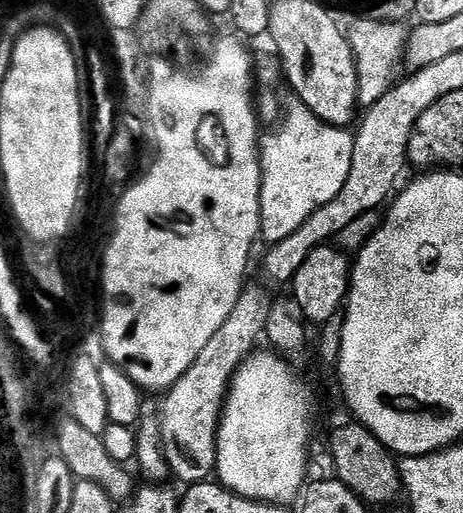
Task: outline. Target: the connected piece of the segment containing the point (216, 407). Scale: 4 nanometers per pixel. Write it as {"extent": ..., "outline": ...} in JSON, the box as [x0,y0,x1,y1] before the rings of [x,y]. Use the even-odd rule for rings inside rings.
{"extent":[161,286,273,485],"outline":[[[248,286],[237,297],[229,321],[213,333],[213,338],[201,357],[185,369],[185,373],[162,396],[161,418],[163,429],[163,455],[170,467],[170,474],[179,478],[183,485],[206,483],[215,475],[217,457],[217,433],[219,419],[223,416],[223,402],[227,399],[227,390],[231,387],[237,369],[256,350],[255,347],[264,338],[273,295],[263,287]]]}

